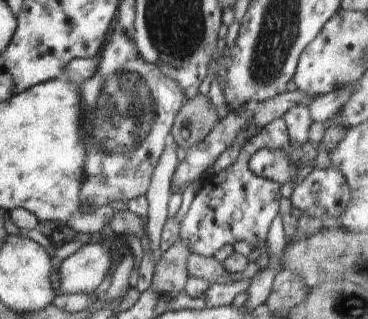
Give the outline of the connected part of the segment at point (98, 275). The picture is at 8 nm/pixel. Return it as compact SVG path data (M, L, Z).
M98 238L86 239L75 253L65 258L58 268L59 292L92 294L103 282L115 259L113 248Z

